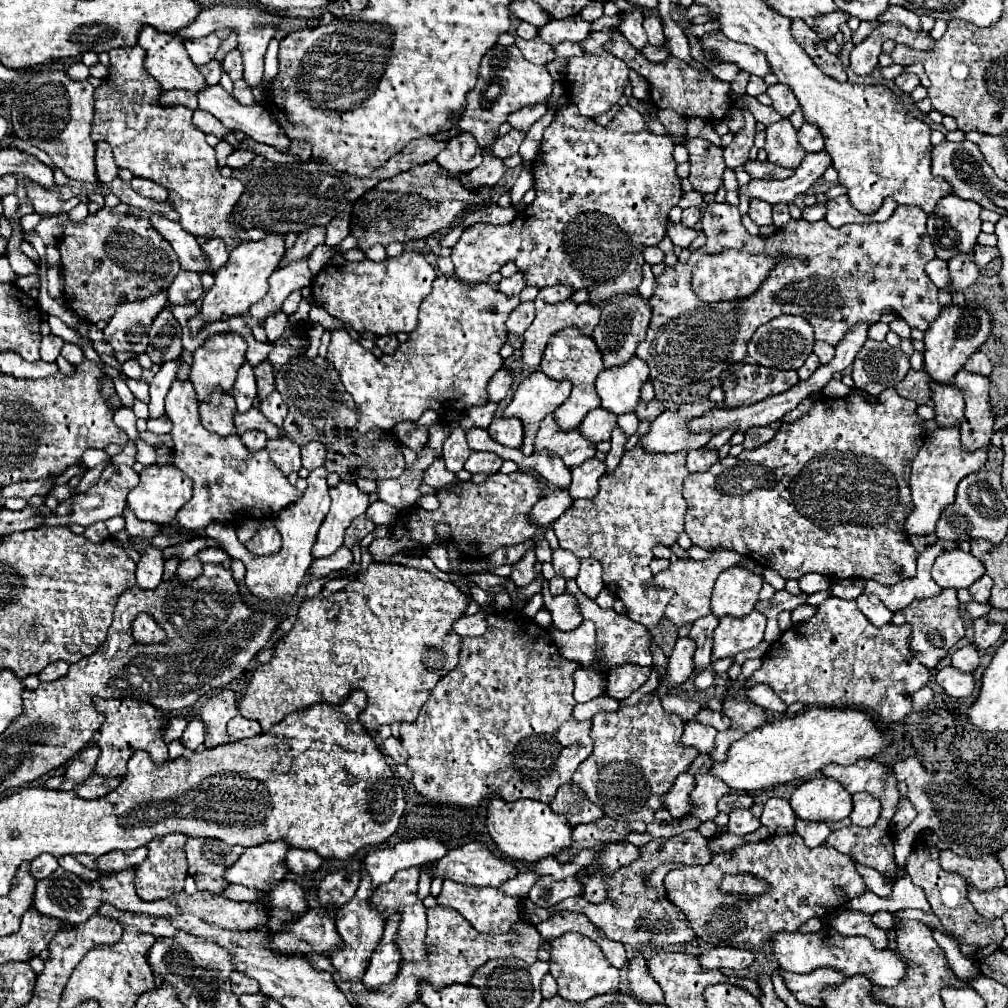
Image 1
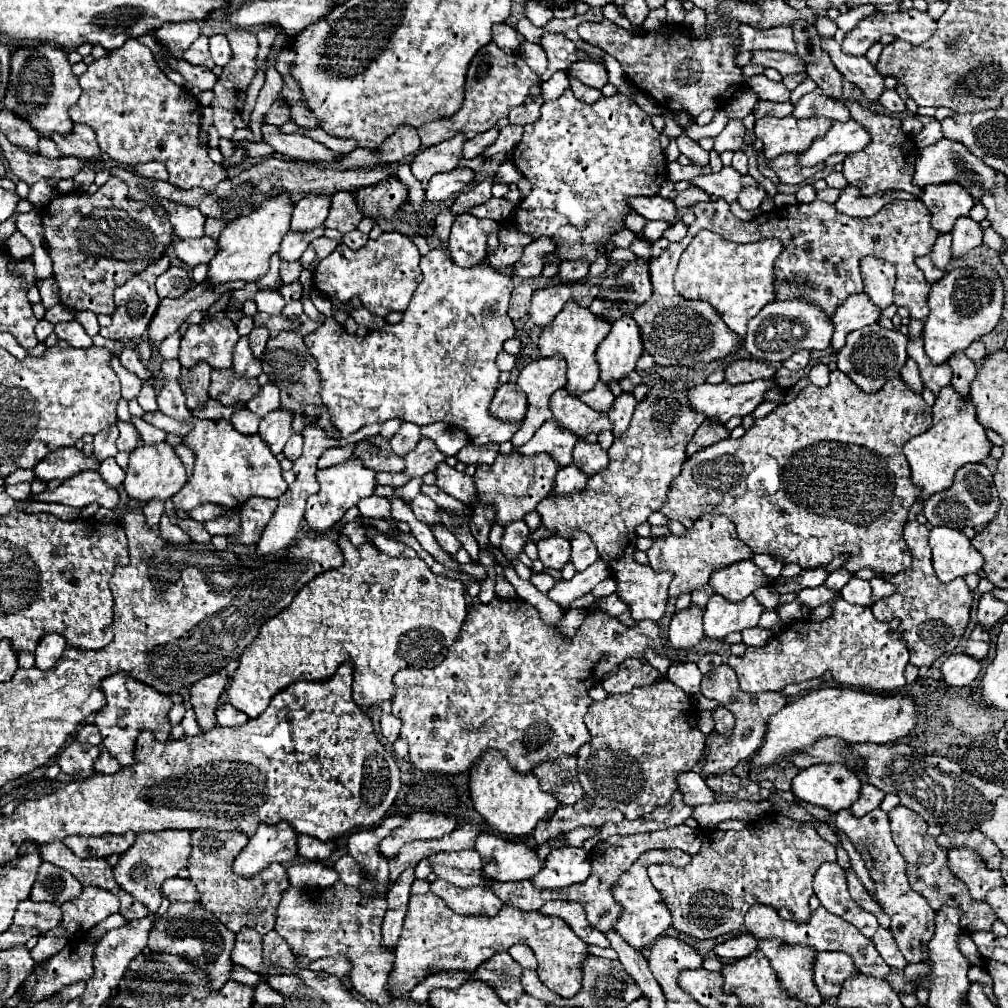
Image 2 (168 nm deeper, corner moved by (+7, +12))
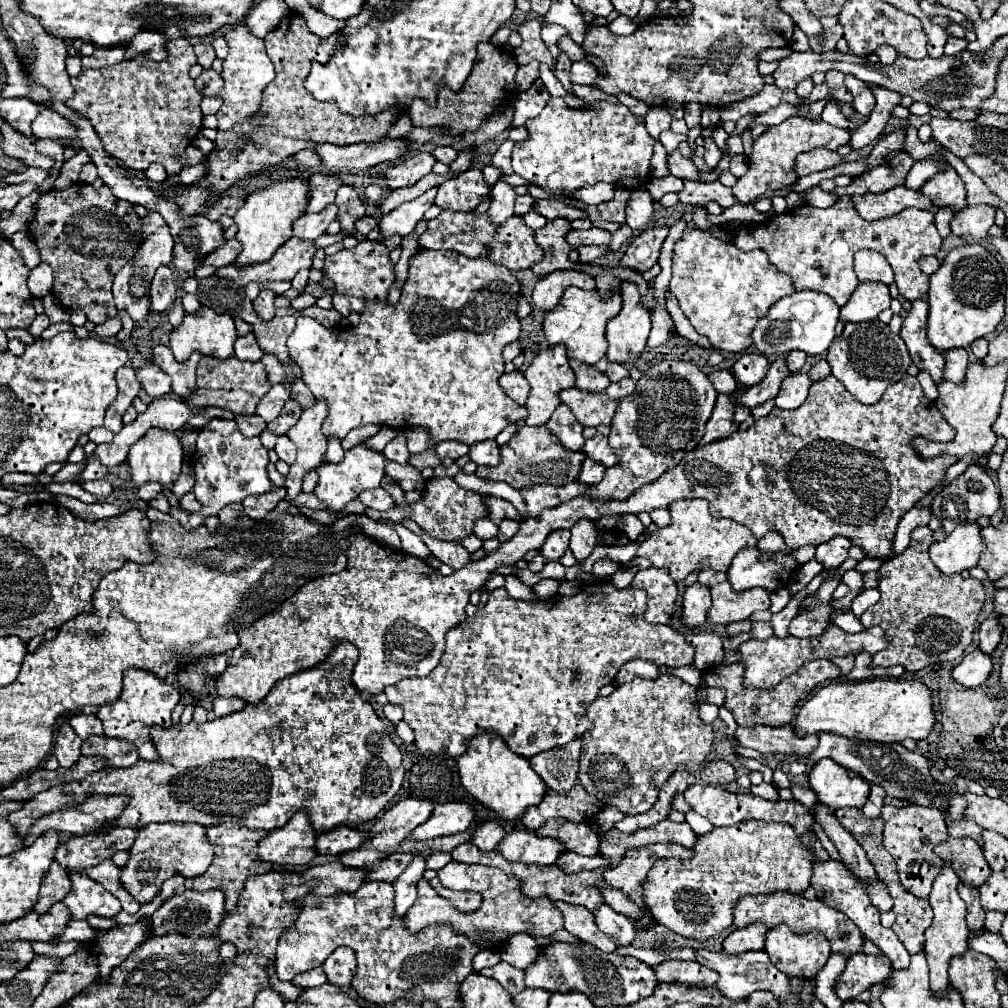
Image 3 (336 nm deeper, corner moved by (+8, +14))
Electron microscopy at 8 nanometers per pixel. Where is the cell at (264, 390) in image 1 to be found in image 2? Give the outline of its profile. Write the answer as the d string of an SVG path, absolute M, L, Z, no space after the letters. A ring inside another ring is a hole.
M256 326L256 328L250 332L248 340L250 340L250 348L252 348L252 352L254 352L256 358L262 356L268 338L270 338L270 334L268 334L268 328L266 328L266 326Z

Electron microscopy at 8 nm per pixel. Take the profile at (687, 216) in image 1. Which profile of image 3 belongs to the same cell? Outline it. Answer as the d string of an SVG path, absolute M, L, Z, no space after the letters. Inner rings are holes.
M685 182L683 190L679 192L679 202L691 204L691 206L705 206L709 200L719 202L723 208L733 206L737 200L733 198L731 188L717 182Z

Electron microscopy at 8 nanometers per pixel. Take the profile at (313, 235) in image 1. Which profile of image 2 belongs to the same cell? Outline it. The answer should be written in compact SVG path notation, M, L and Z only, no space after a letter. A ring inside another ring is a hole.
M306 196L306 200L300 200L292 212L292 230L310 230L322 226L328 216L330 200L332 196Z

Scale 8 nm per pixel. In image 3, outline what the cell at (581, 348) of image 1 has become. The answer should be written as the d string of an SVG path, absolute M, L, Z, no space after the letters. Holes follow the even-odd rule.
M567 288L559 306L545 316L543 336L549 346L565 344L567 358L595 366L601 358L605 358L605 352L607 352L605 324L613 316L619 314L619 308L621 308L621 296L613 296L609 300L603 300L595 290L585 292L581 288Z

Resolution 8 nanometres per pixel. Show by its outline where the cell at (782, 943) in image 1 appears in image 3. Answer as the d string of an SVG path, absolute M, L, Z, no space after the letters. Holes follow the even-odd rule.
M773 892L773 894L759 894L759 896L745 896L741 898L741 902L737 902L735 906L735 926L737 928L745 928L749 924L761 922L767 928L785 924L789 926L795 934L807 934L807 932L821 932L829 944L831 944L831 952L837 954L857 954L863 952L863 934L861 930L839 910L833 910L829 906L825 906L821 900L805 900L803 896L793 896L789 892Z

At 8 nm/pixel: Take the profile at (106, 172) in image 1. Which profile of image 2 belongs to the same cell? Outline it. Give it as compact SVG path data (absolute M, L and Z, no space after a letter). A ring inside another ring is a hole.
M74 124L74 132L70 132L70 136L52 136L52 140L56 142L58 150L62 150L66 156L74 156L80 160L96 160L102 154L94 130L90 126Z

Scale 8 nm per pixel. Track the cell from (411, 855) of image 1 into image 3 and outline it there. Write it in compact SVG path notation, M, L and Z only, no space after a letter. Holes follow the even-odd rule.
M449 802L433 808L429 820L419 824L413 832L413 840L433 840L439 836L449 836L457 832L465 832L473 822L473 808L465 802Z

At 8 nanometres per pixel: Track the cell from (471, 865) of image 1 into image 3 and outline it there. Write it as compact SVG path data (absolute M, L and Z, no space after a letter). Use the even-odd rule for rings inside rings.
M511 832L499 842L497 850L509 862L543 866L555 864L557 854L561 854L565 848L557 844L557 840L541 838L535 832Z

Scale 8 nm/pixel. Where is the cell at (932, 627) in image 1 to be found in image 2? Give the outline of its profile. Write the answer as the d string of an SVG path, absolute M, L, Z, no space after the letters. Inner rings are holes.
M908 522L904 526L904 540L912 552L912 564L906 572L896 575L885 575L873 570L860 569L854 576L870 581L873 577L881 577L896 586L896 592L888 598L878 600L872 606L872 614L880 622L888 622L898 618L900 620L900 638L906 642L910 652L910 664L914 666L930 666L936 658L946 652L952 652L964 636L964 630L970 620L970 606L972 606L972 592L968 590L964 578L952 580L948 584L940 582L934 574L930 562L930 546L928 546L928 528L920 522Z

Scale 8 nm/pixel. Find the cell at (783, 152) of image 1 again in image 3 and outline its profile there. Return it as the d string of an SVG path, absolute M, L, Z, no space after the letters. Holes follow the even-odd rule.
M791 116L783 124L769 126L755 142L753 142L753 154L749 158L749 170L743 174L737 184L733 186L733 194L741 204L751 204L753 200L761 198L769 190L779 190L787 188L797 180L793 164L795 156L799 152L807 152L819 146L825 146L827 150L835 150L841 144L849 142L849 132L837 126L831 126L823 120L809 120L801 116Z

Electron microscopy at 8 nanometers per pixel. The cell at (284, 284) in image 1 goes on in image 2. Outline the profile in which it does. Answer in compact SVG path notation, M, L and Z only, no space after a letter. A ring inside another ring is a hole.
M318 226L318 228L310 230L310 232L294 232L294 230L290 230L290 232L284 236L284 240L282 240L280 258L282 258L284 262L294 262L294 260L298 260L298 258L302 256L302 252L310 246L310 242L312 242L314 238L320 238L320 236L324 236L324 226Z

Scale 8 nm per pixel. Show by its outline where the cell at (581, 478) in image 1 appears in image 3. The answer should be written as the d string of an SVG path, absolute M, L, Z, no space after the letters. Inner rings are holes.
M595 434L593 438L585 440L585 446L581 450L587 458L591 458L593 462L599 462L603 466L615 466L617 464L617 456L609 450L607 446L607 438L601 436L601 434Z

